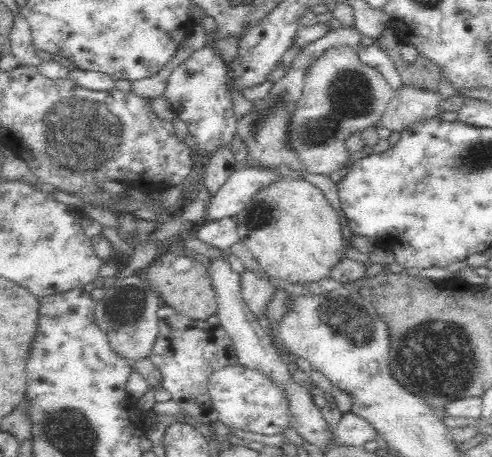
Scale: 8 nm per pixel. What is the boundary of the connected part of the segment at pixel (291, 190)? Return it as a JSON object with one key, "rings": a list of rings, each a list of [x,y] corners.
{"rings":[[[279,179],[264,185],[244,205],[234,217],[239,242],[244,243],[248,252],[257,261],[261,271],[272,279],[287,281],[291,284],[313,283],[328,279],[327,271],[340,258],[343,249],[343,234],[339,223],[339,213],[331,207],[323,191],[309,183],[307,179]]]}

